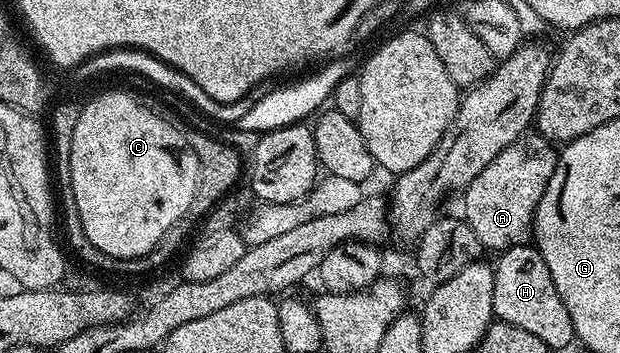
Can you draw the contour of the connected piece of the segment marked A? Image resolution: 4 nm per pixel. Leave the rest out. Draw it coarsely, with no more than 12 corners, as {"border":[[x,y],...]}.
{"border":[[518,137],[462,194],[484,250],[532,240],[557,149]]}

